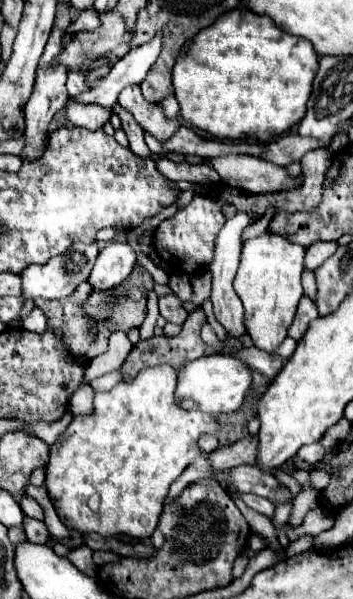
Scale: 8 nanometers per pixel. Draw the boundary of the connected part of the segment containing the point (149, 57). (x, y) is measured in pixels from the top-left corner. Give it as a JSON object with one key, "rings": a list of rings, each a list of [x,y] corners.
{"rings":[[[157,32],[153,40],[133,48],[123,58],[119,58],[113,64],[111,72],[105,78],[101,78],[99,84],[95,84],[91,90],[77,96],[77,100],[81,104],[99,104],[105,108],[113,108],[113,104],[117,104],[119,92],[125,86],[141,84],[145,80],[147,72],[151,70],[151,66],[155,64],[161,52],[161,36],[163,34]]]}

